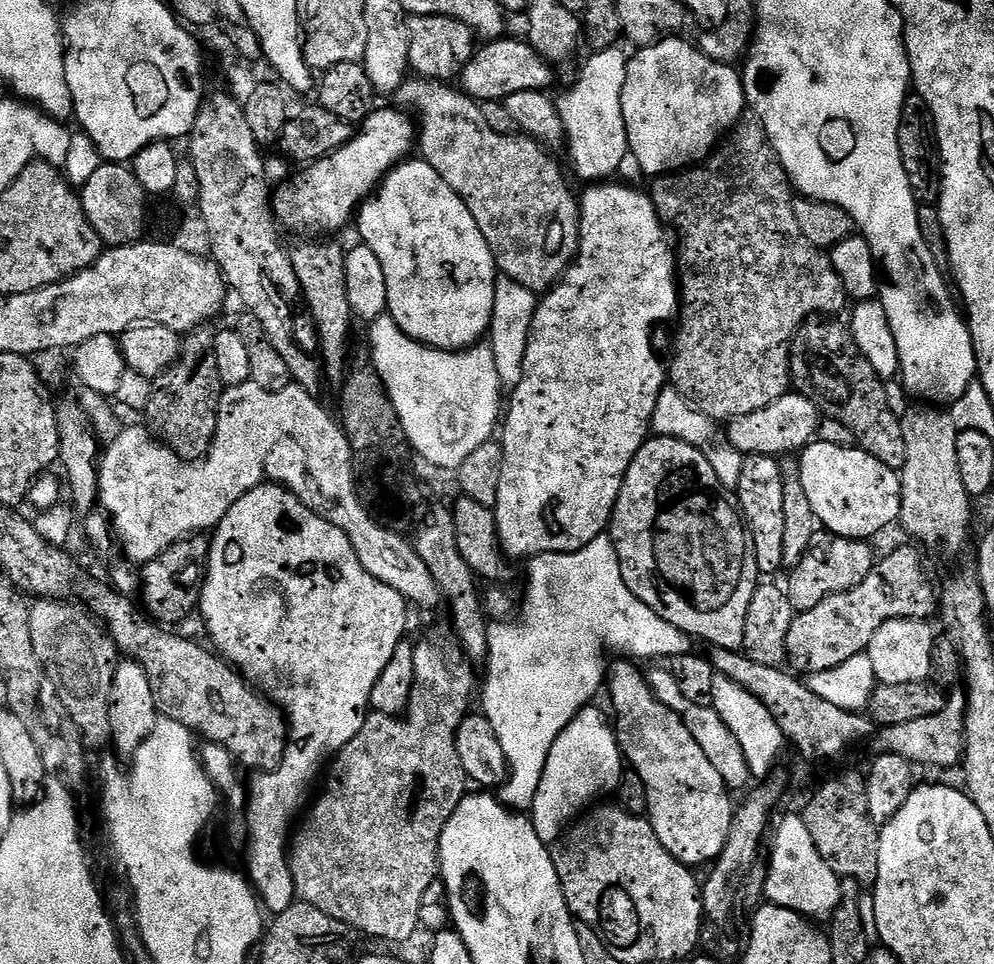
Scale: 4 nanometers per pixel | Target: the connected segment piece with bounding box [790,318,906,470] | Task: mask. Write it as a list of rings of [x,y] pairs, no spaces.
[[[812,318],[801,324],[796,339],[790,345],[792,358],[792,382],[791,387],[800,395],[810,398],[814,406],[829,420],[842,422],[842,426],[850,426],[857,445],[864,449],[879,462],[886,466],[899,470],[906,466],[906,438],[902,438],[902,426],[900,417],[895,416],[887,408],[885,381],[866,362],[866,358],[860,354],[858,346],[852,337],[851,327],[847,323],[839,324],[836,318]]]

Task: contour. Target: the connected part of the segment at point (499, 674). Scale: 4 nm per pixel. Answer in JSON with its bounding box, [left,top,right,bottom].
[482,533,682,814]

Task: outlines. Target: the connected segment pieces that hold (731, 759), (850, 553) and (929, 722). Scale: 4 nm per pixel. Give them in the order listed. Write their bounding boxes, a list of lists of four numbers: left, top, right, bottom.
[[646,667,753,790],[786,530,878,613],[870,691,967,768]]

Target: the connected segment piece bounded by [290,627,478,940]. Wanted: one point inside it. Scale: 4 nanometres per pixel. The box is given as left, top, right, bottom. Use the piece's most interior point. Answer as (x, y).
(368, 852)

